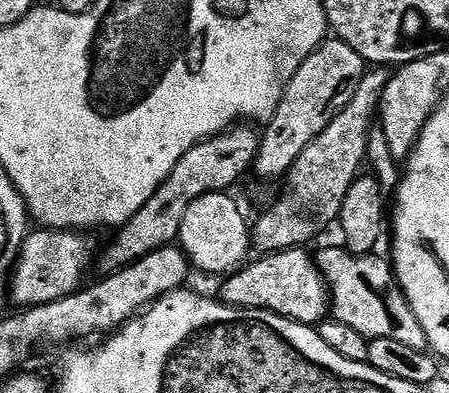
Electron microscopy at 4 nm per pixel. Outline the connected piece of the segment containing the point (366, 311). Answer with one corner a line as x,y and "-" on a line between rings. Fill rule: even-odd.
326,246
316,254
318,270
326,281
328,291
328,310
333,321
356,328
367,340
372,338
391,338
408,344
408,348
426,350
428,343
420,320
412,312
404,292
398,287
398,277
389,261
373,254
351,254
338,246

